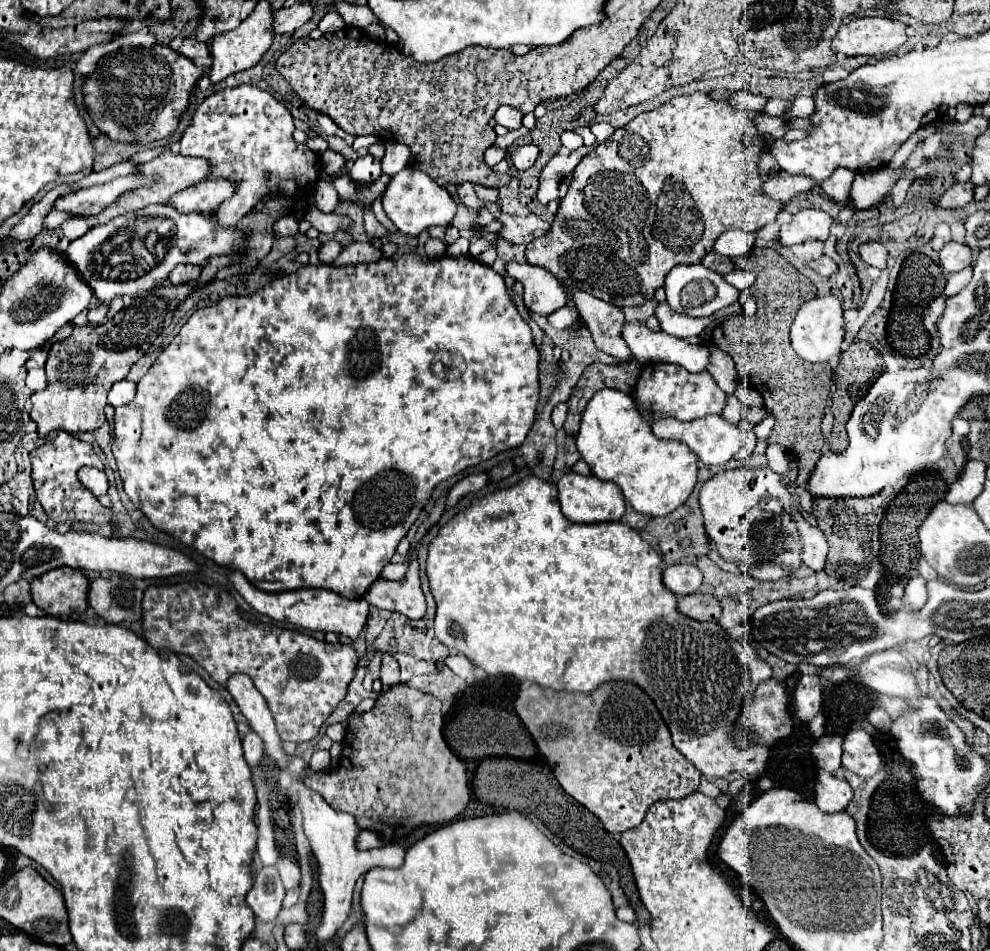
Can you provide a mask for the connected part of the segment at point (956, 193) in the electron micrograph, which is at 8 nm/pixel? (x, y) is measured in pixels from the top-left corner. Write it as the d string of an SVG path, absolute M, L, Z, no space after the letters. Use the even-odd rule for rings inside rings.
M965 182L965 184L955 184L951 186L937 202L939 208L963 208L965 204L969 204L973 200L973 184Z

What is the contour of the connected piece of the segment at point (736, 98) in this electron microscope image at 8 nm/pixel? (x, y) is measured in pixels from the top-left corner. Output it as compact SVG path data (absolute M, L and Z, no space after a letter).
M731 92L731 96L727 98L727 102L733 110L763 110L767 100L769 98L755 96L751 92Z

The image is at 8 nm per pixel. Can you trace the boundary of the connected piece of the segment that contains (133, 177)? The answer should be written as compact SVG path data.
M129 174L123 178L115 178L107 184L87 186L87 188L79 188L75 192L69 192L69 194L55 200L53 210L75 214L75 216L99 214L101 210L105 210L109 204L113 204L125 192L137 190L141 186L143 186L143 176L141 174Z

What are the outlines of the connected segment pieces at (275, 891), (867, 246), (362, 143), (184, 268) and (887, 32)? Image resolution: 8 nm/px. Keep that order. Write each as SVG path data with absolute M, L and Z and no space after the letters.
M263 866L255 876L255 884L247 894L247 904L263 922L273 922L281 910L285 888L275 866Z
M865 242L859 246L859 256L863 262L875 268L887 268L887 248L879 242Z
M357 136L355 142L353 142L353 150L359 154L359 156L365 156L367 154L367 148L377 142L375 136Z
M181 264L173 270L173 274L169 276L171 284L187 284L187 282L195 282L199 280L199 274L201 274L201 268L199 266L193 266L193 264Z
M853 18L835 34L833 52L847 56L877 56L897 50L907 42L905 24L891 18Z

